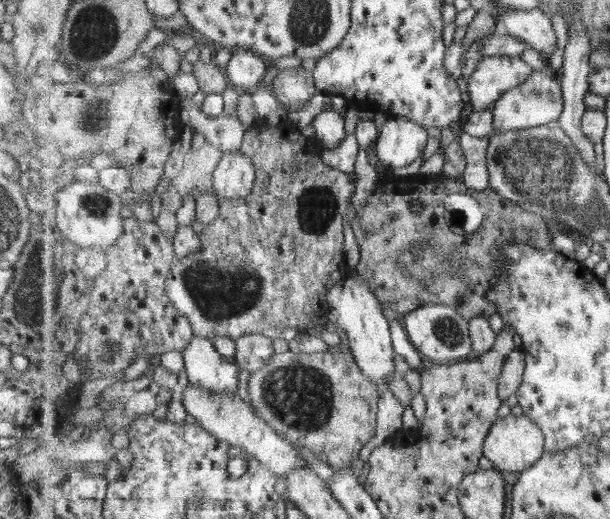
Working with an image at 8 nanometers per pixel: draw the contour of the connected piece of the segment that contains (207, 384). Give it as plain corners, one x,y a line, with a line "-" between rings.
194,336
194,340
182,354
190,384
212,393
234,395
237,392
241,368
234,359
220,354
213,340

